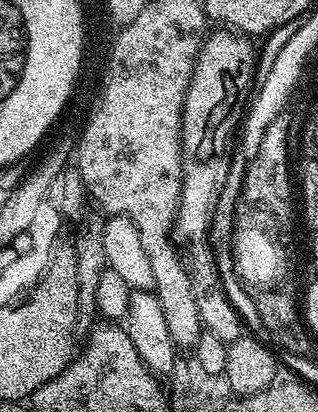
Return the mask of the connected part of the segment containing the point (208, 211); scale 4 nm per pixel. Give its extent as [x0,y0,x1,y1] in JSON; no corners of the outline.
[173,29,255,345]

